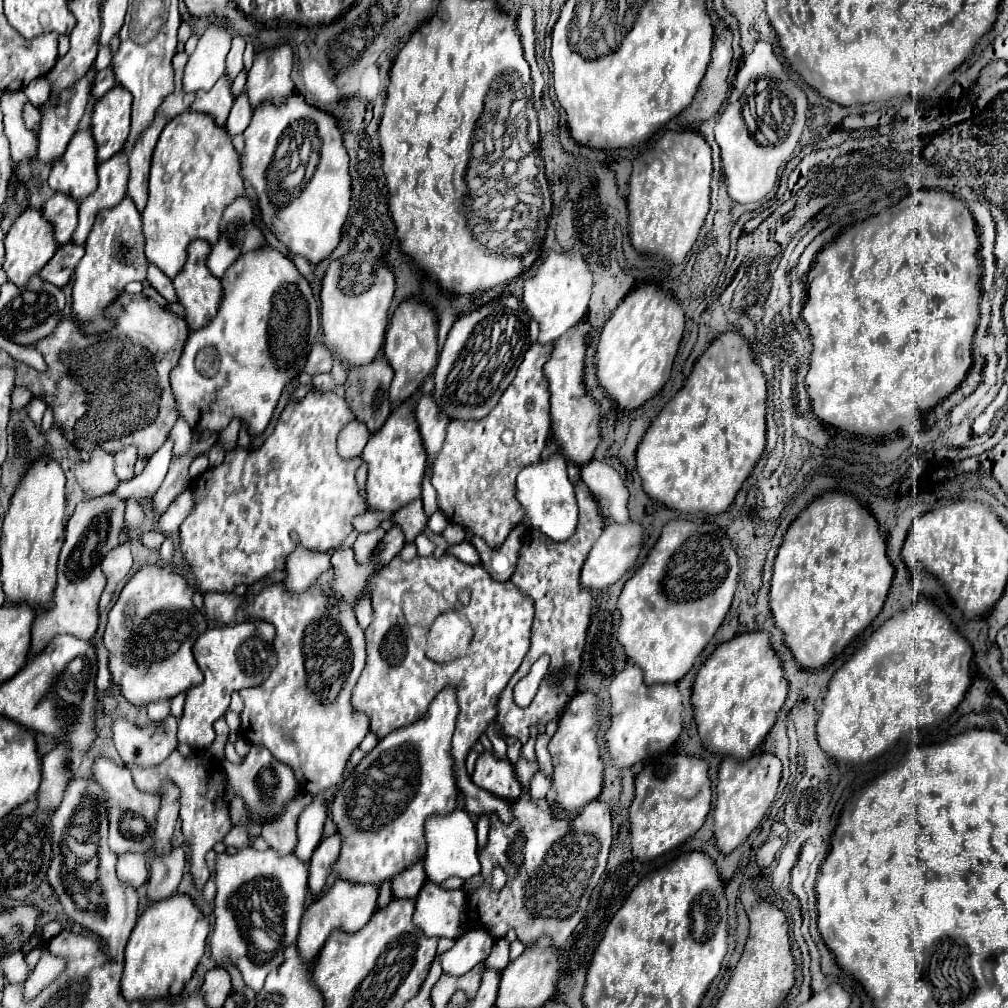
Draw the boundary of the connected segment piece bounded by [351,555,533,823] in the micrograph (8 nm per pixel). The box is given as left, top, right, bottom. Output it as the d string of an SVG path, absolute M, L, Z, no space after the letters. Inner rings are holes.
M431 555L415 557L411 561L403 561L401 557L395 557L385 569L381 569L379 573L375 573L375 577L369 579L367 593L371 595L371 601L373 601L373 621L365 629L367 665L359 677L357 687L353 689L353 699L351 699L353 709L365 713L371 721L371 731L379 739L383 739L391 731L409 725L423 716L433 697L443 687L447 685L455 687L459 697L459 714L451 740L451 757L455 761L453 769L455 769L457 787L465 795L465 809L475 815L497 813L497 817L503 823L511 823L513 821L511 803L479 789L467 775L465 757L471 751L473 743L481 737L481 733L485 733L489 723L497 717L497 699L501 691L507 687L513 673L519 669L525 653L529 651L529 629L533 621L531 599L527 599L527 595L523 595L511 581L499 583L491 579L491 575L487 575L487 571L483 571L481 565L467 565L451 555L443 555L439 559ZM463 589L471 591L471 601L468 604L462 604L459 601L459 593ZM433 603L439 604L440 614L432 623Z

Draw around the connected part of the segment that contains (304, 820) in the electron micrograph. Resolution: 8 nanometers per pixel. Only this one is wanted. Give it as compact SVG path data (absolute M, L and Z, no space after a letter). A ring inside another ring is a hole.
M315 797L299 815L299 827L297 827L299 843L295 847L295 855L299 859L303 861L311 859L311 853L321 841L325 819L327 819L327 801L323 797Z

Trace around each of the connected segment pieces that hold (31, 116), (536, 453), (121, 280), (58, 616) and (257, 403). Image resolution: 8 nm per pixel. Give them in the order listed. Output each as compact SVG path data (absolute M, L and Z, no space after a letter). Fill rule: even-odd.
M27 101L27 103L25 103L25 109L23 109L23 119L25 119L27 127L33 131L35 125L39 123L39 119L41 119L41 111L39 111L37 107L33 107L33 105Z
M537 343L525 353L517 377L505 389L495 409L479 421L451 421L447 427L447 439L441 453L433 463L433 487L437 491L439 509L467 531L483 537L489 547L499 547L509 531L521 523L523 511L519 511L519 501L515 499L515 477L517 473L533 463L541 461L541 451L549 435L549 385L543 375L543 365L549 361L553 343Z
M125 197L119 205L103 209L93 225L93 231L85 243L85 257L75 269L73 283L73 313L85 335L103 333L115 327L111 319L105 319L105 309L123 293L131 281L145 281L147 257L141 213L131 197Z
M103 495L85 503L79 503L65 529L65 543L59 555L55 607L39 609L33 621L31 653L41 653L53 637L69 633L91 641L99 625L99 597L105 587L105 575L101 571L101 559L107 551L119 545L121 529L125 527L125 501L117 495Z
M263 245L261 249L255 249L255 251L249 251L249 253L241 255L241 257L225 271L221 283L223 283L223 297L221 297L221 303L219 303L219 311L217 311L215 319L213 319L207 327L189 333L187 343L185 343L185 349L183 349L183 355L181 355L179 363L177 363L177 367L171 371L171 387L173 387L173 393L175 393L179 417L187 419L187 423L189 423L191 429L193 429L193 433L221 431L221 429L225 429L225 427L229 425L229 421L231 421L233 417L237 417L237 419L247 427L247 431L249 431L251 435L261 435L261 433L267 429L267 425L269 425L269 421L271 421L271 417L273 417L273 411L275 411L275 407L277 407L277 401L279 401L279 397L281 397L285 385L291 383L293 379L297 379L299 373L301 373L301 369L305 367L307 355L309 355L309 351L311 351L311 347L313 347L313 343L315 343L315 337L317 337L317 333L319 333L319 329L321 329L321 323L319 323L319 303L317 303L317 299L315 299L315 295L313 295L313 291L311 291L309 281L297 271L297 267L295 267L293 261L291 261L291 257L287 257L287 255L283 255L281 251L277 251L277 249L273 249L273 247L267 247L267 245ZM199 353L203 353L203 357L197 361L197 355L199 355Z

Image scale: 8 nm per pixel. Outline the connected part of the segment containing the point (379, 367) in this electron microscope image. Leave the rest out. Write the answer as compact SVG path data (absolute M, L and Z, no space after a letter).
M385 357L375 359L359 371L347 369L345 401L355 417L363 421L371 433L379 431L391 413L389 385L393 379L391 365Z

